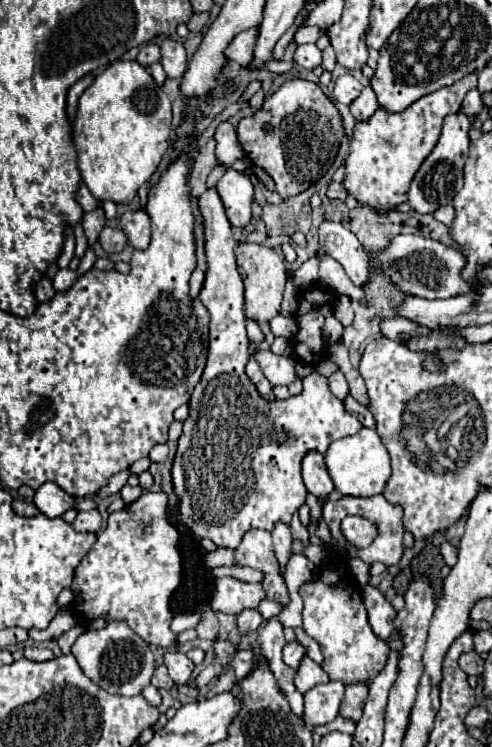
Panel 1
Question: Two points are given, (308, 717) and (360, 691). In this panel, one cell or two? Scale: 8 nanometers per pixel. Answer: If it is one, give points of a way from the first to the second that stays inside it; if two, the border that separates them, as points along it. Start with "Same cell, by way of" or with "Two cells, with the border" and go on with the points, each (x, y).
Two cells, with the border (338, 716), (339, 707), (342, 698), (344, 697), (346, 686)

